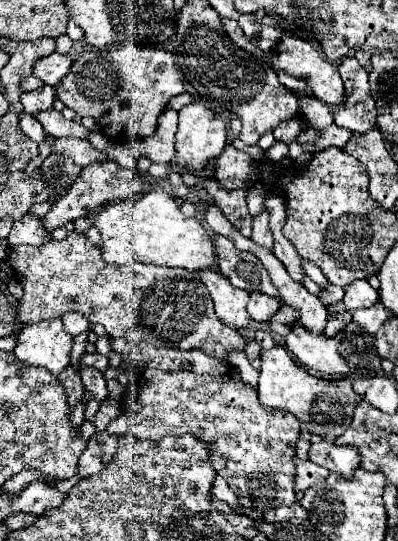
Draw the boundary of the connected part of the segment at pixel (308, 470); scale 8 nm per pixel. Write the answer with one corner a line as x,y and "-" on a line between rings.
295,457
295,465
297,465
297,479
295,479
295,491
297,491
297,497
303,495
303,489
311,487
311,483
323,479
329,475
327,469
315,465
313,461
303,461
299,457

